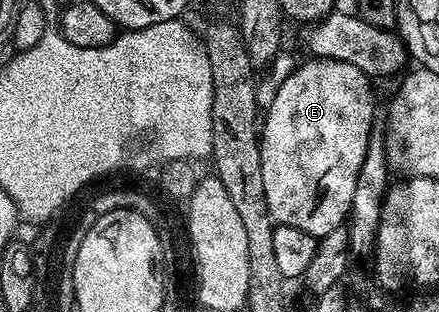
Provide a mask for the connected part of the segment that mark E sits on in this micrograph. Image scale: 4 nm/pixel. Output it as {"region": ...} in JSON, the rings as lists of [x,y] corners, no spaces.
{"region":[[[307,58],[304,64],[302,61],[281,82],[273,102],[265,109],[259,138],[261,174],[258,179],[263,183],[266,215],[276,225],[293,226],[293,230],[305,230],[305,234],[316,238],[344,227],[353,202],[353,186],[357,186],[357,174],[361,162],[365,162],[365,150],[376,123],[375,92],[371,84],[372,77],[357,70],[357,66],[318,58]]]}

